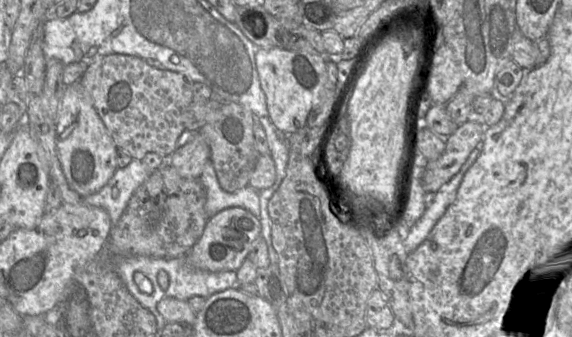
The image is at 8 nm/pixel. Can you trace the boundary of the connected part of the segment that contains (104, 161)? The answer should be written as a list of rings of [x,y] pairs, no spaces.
[[[80,81],[65,88],[58,109],[56,148],[69,187],[81,197],[100,191],[118,168],[117,146]]]

